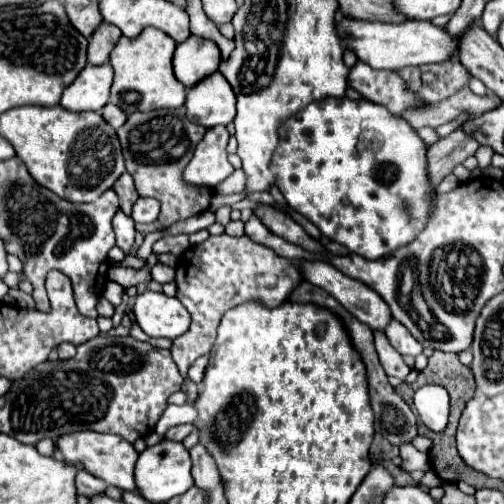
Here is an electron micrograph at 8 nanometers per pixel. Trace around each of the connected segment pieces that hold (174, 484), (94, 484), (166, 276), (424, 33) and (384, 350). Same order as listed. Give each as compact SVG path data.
M162 438L158 444L146 448L136 464L136 486L138 494L144 496L150 502L168 502L170 498L184 494L194 486L192 478L192 458L190 452L184 448L182 442L174 442L168 438Z
M80 470L80 474L76 476L76 488L78 488L80 494L84 494L84 496L88 496L88 498L94 498L94 496L98 496L98 494L106 494L108 484L102 482L100 478L92 476L90 472Z
M156 264L156 266L152 266L150 274L152 274L152 278L154 278L156 282L160 282L160 284L166 284L166 282L172 282L172 280L174 280L174 268L172 268L172 266Z
M342 18L338 22L338 36L350 48L354 48L358 60L366 62L378 70L402 70L404 66L420 66L446 62L458 54L460 36L452 36L442 26L434 26L428 20L408 20L402 24L384 24L384 22L364 22Z
M374 332L374 342L376 342L376 352L380 356L380 364L386 370L388 376L396 376L400 380L406 380L410 368L404 364L402 356L390 346L386 334L376 334Z

